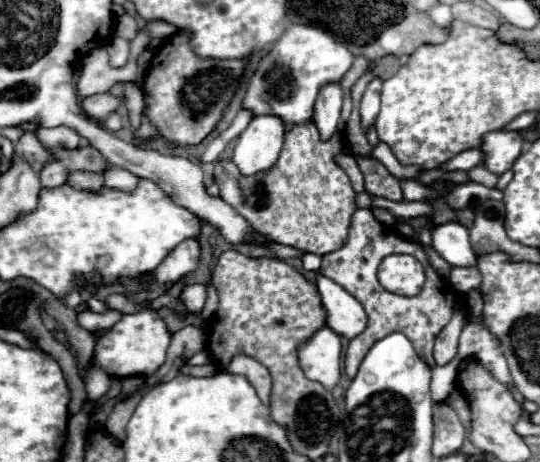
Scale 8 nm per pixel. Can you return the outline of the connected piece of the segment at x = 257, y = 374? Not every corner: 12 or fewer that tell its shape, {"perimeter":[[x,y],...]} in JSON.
{"perimeter":[[239,354],[225,366],[245,376],[263,404],[269,404],[271,374],[255,358]]}

